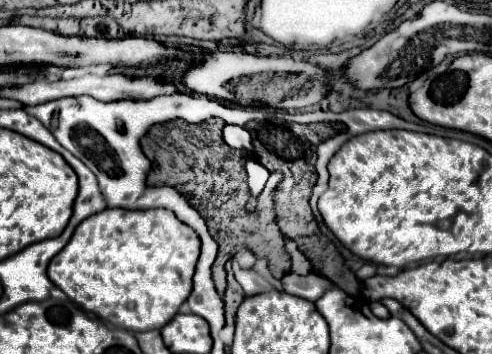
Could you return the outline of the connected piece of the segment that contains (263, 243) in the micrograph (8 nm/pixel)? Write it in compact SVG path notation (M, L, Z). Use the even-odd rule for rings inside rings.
M176 119L152 125L140 141L144 155L152 159L152 169L146 179L148 185L176 187L186 197L186 201L206 219L210 235L218 243L218 257L212 265L212 273L216 289L220 293L226 289L224 263L242 247L250 249L256 257L266 257L276 279L291 272L290 255L284 249L284 237L274 223L274 190L280 183L282 174L270 173L264 189L256 199L256 211L248 213L246 203L252 195L246 185L244 165L248 163L250 155L246 151L230 149L222 139L222 127L222 119L208 119L198 125Z

